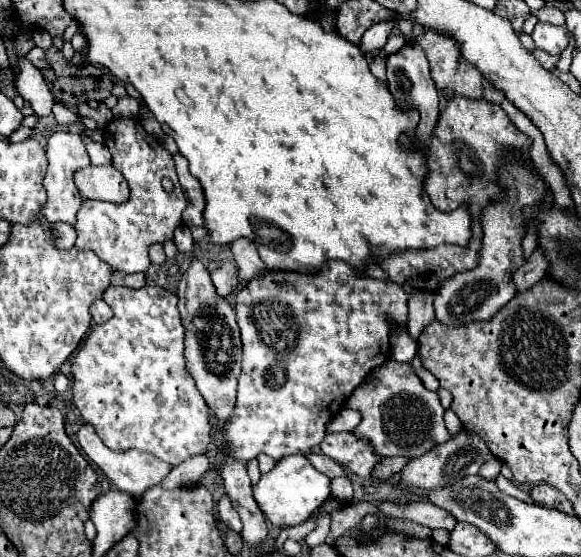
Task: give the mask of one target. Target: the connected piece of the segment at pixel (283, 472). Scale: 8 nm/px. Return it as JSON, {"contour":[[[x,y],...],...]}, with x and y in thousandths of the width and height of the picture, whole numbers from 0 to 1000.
{"contour":[[[496,817],[482,824],[465,849],[451,853],[434,882],[444,910],[468,943],[503,946],[527,935],[568,892],[568,860],[540,842],[523,817]]]}

